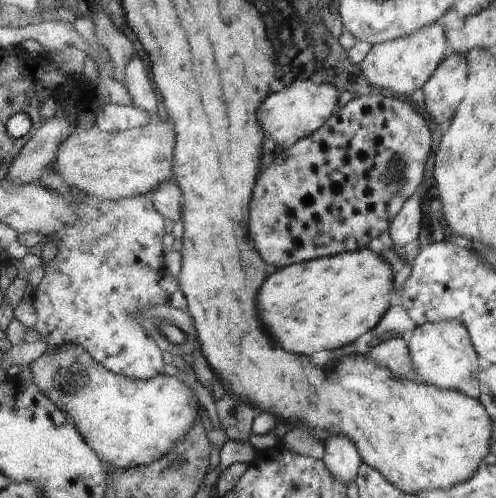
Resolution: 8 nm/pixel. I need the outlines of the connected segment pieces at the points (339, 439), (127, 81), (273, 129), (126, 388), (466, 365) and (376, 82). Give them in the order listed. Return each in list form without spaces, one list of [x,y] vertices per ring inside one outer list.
[[[343,433],[335,434],[332,438],[322,441],[325,453],[322,462],[327,463],[328,470],[342,482],[353,482],[358,469],[363,463],[356,445]]]
[[[136,51],[130,56],[128,64],[124,66],[124,81],[122,83],[127,86],[130,96],[132,96],[132,106],[148,112],[150,116],[156,114],[158,98],[152,90],[150,78],[148,78],[144,64]]]
[[[296,80],[288,88],[272,94],[272,98],[264,102],[264,110],[260,110],[260,118],[264,118],[264,130],[268,130],[268,136],[272,136],[280,146],[288,148],[322,128],[334,116],[334,110],[338,106],[336,88],[329,83],[324,85],[320,86],[311,80]]]
[[[63,344],[62,346],[48,346],[46,352],[34,360],[30,364],[29,368],[33,374],[33,382],[39,389],[47,395],[52,402],[55,403],[61,411],[63,411],[67,418],[72,420],[72,423],[75,425],[76,430],[80,432],[84,439],[87,440],[88,446],[92,446],[92,450],[95,451],[95,454],[98,454],[100,458],[104,460],[104,464],[113,466],[114,470],[126,470],[130,466],[138,466],[138,464],[144,464],[144,462],[152,462],[154,458],[160,458],[164,452],[168,452],[188,430],[192,430],[192,426],[198,426],[204,420],[204,416],[207,415],[206,408],[202,404],[200,397],[197,392],[192,389],[184,380],[178,377],[172,377],[165,374],[159,374],[158,376],[151,378],[150,381],[142,381],[136,379],[129,379],[124,375],[116,374],[115,371],[109,371],[103,363],[96,362],[95,358],[92,358],[92,355],[89,354],[87,350],[84,350],[83,346],[78,346],[78,344]]]
[[[460,321],[434,322],[417,326],[413,331],[407,346],[419,382],[438,386],[440,390],[458,390],[472,395],[472,398],[480,398],[478,360],[467,327]]]
[[[436,22],[434,26],[426,26],[424,30],[418,30],[416,34],[408,38],[374,44],[359,66],[362,76],[372,86],[390,90],[400,97],[408,97],[415,90],[427,84],[434,76],[434,70],[438,68],[438,64],[444,60],[444,56],[446,56],[444,26],[442,22]]]

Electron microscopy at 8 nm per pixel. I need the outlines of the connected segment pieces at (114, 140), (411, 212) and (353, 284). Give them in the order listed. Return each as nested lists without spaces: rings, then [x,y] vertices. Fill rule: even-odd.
[[[150,122],[140,128],[131,128],[128,132],[106,132],[96,126],[90,129],[78,127],[60,144],[50,171],[60,172],[69,188],[78,188],[80,192],[94,198],[115,201],[148,194],[161,183],[168,182],[172,176],[172,150],[174,134],[168,122]]]
[[[417,191],[414,196],[404,202],[402,212],[398,214],[391,229],[388,230],[393,246],[397,250],[418,239],[422,221],[422,193]]]
[[[370,249],[294,263],[271,270],[264,290],[260,290],[260,314],[280,346],[292,354],[310,356],[320,350],[344,348],[383,320],[390,280],[390,266]]]

